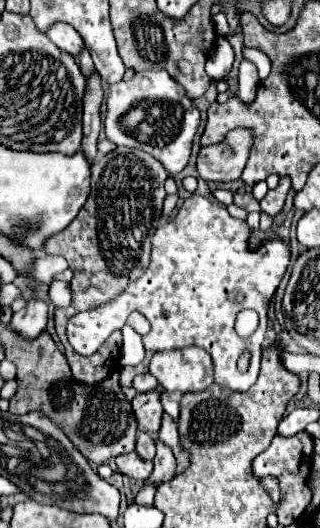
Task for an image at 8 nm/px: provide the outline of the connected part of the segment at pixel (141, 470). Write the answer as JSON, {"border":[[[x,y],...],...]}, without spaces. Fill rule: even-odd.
{"border":[[[127,453],[127,455],[119,455],[115,459],[119,471],[131,479],[137,479],[137,481],[145,481],[149,479],[151,471],[153,471],[153,463],[151,461],[145,461],[141,459],[137,453]]]}

